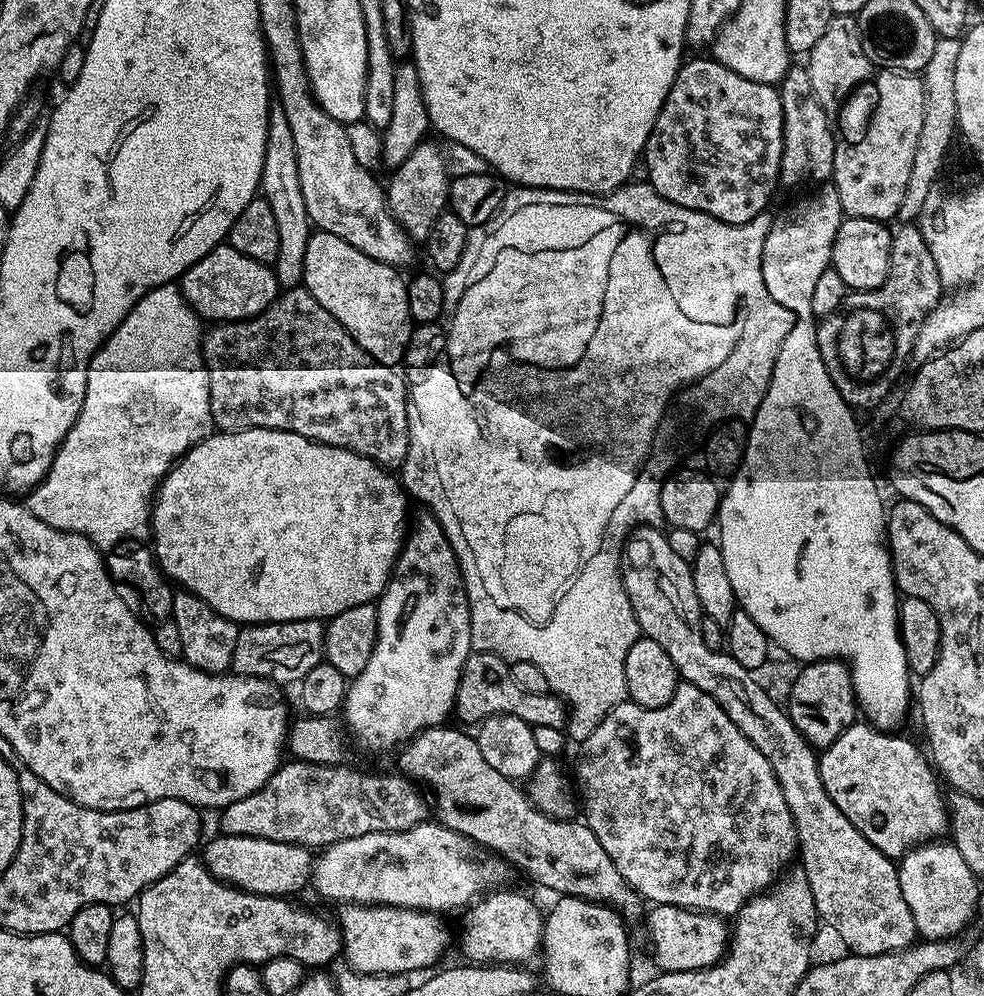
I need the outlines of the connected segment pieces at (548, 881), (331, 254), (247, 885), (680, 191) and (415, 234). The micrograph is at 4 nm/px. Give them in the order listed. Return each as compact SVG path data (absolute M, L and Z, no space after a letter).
M460 726L448 727L427 728L398 752L399 771L421 785L428 784L430 796L432 791L435 819L473 844L493 848L496 851L493 853L525 868L542 887L555 894L581 896L583 900L607 904L628 922L638 919L642 897L618 874L594 830L576 818L548 816L532 803L517 781L498 774L482 758L475 735L467 736Z
M313 231L306 242L303 287L379 364L399 365L408 355L414 321L408 305L408 285L395 267L383 264L342 242L329 232Z
M225 836L216 837L203 845L202 859L208 869L227 880L229 884L241 888L243 892L254 892L259 896L291 897L291 892L300 892L310 884L310 869L314 864L311 851L297 844L274 842L257 836Z
M713 58L690 60L681 63L644 147L642 164L648 167L647 183L678 206L705 212L727 224L745 224L767 209L764 207L778 189L784 149L784 107L779 87L744 78Z
M431 142L419 144L410 158L398 165L391 175L392 181L386 184L389 212L413 241L427 241L430 226L434 226L436 219L448 208L450 173L445 153Z

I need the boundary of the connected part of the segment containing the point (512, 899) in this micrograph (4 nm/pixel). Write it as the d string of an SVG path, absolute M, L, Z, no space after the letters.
M496 890L485 895L479 902L471 905L472 913L468 916L468 925L464 928L464 956L465 961L476 966L520 966L523 960L531 958L535 952L539 953L544 939L544 925L546 921L545 913L539 912L532 905L532 900L528 896L523 896L520 892L504 892Z

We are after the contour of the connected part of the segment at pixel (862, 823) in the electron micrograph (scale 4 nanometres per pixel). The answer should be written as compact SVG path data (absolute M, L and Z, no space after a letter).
M857 722L823 749L818 759L822 786L826 786L826 794L830 794L834 806L882 854L903 858L913 848L948 832L948 809L929 757L925 753L924 757L906 737L892 735L896 734L867 722Z

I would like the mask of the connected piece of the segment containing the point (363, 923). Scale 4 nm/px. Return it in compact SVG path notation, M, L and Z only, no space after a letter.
M345 903L340 912L338 927L342 937L342 956L348 959L347 967L353 972L361 973L366 976L399 976L401 974L411 974L410 972L420 972L423 968L428 968L431 964L436 964L440 960L440 955L448 948L448 928L443 924L441 917L435 912L422 912L419 908L386 908L383 906L369 906L367 904Z

